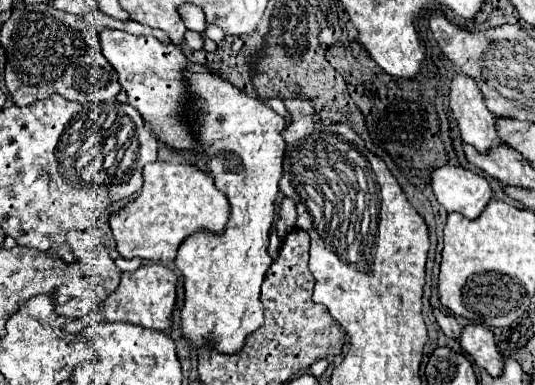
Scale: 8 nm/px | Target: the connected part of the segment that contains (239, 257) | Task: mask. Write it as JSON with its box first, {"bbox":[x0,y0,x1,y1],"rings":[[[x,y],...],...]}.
{"bbox":[175,71,285,355],"rings":[[[183,71],[183,79],[189,91],[183,117],[193,127],[197,149],[207,155],[199,167],[227,193],[231,215],[225,231],[195,231],[177,251],[175,265],[185,277],[181,331],[197,347],[213,343],[217,351],[231,355],[263,323],[259,289],[273,263],[267,247],[279,195],[283,165],[283,139],[279,133],[285,119],[265,101],[249,97],[213,73]]]}

